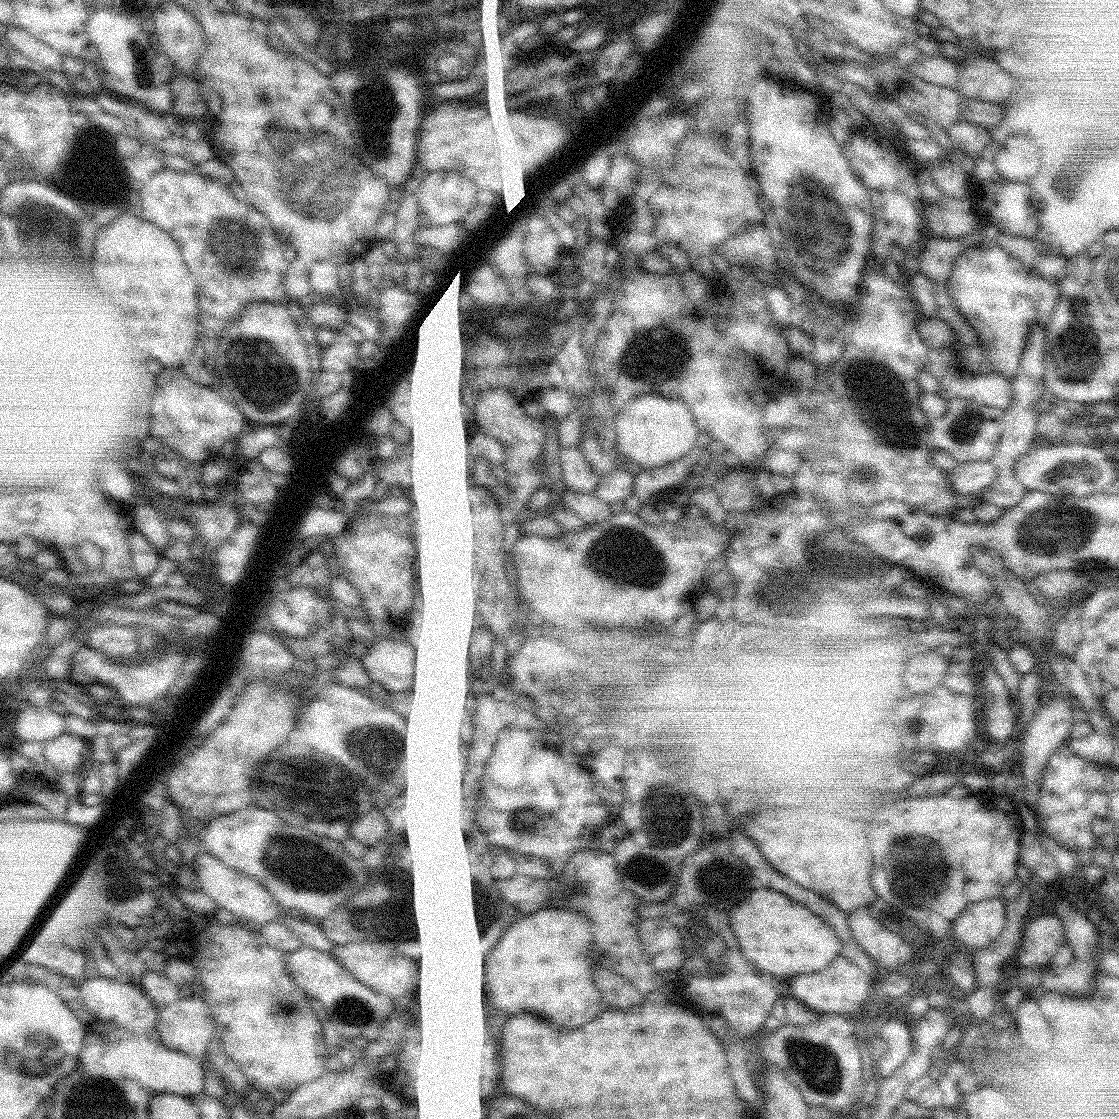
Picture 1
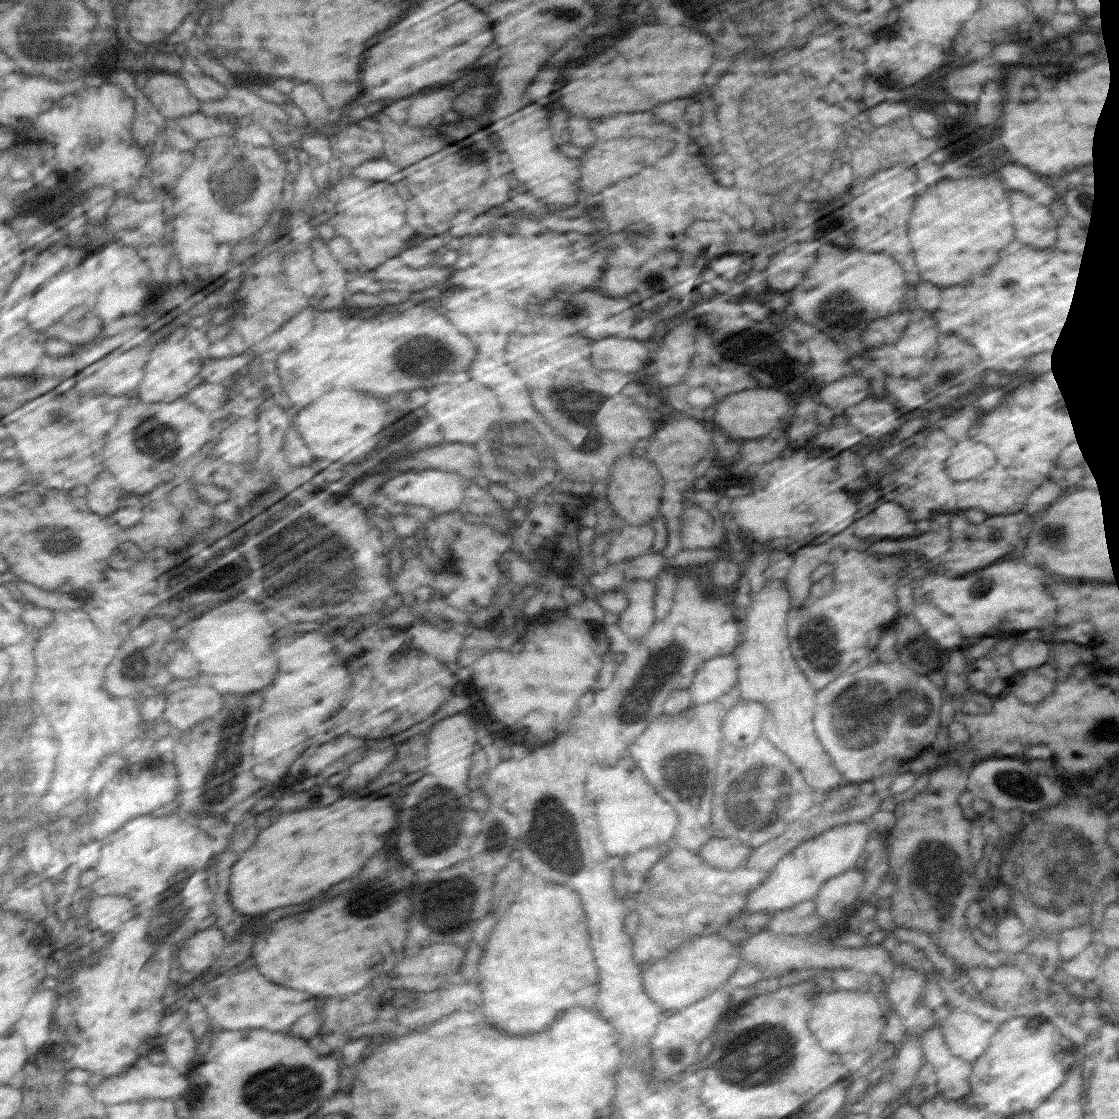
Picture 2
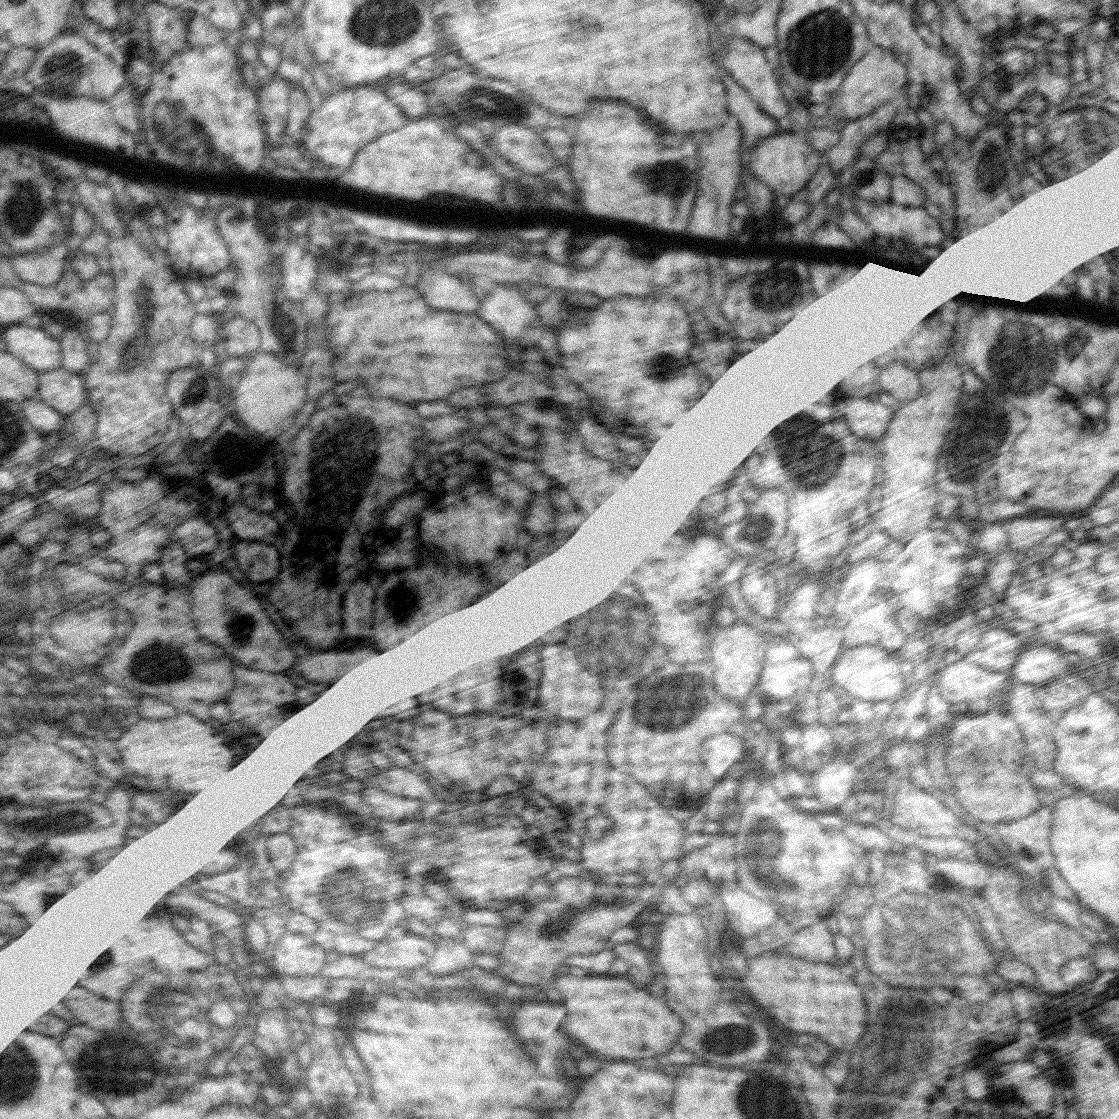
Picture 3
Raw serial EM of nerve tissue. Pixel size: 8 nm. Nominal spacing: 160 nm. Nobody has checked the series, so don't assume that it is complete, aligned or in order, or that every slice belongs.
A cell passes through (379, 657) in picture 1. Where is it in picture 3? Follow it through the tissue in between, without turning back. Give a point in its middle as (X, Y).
(872, 419)

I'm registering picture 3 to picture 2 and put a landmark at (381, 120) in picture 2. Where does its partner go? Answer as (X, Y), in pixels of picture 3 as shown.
(518, 969)

